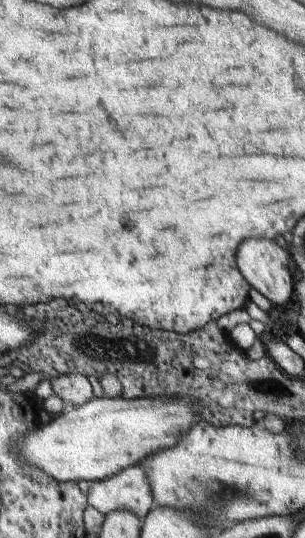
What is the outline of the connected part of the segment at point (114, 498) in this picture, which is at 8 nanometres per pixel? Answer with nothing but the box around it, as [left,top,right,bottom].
[86,464,154,517]

